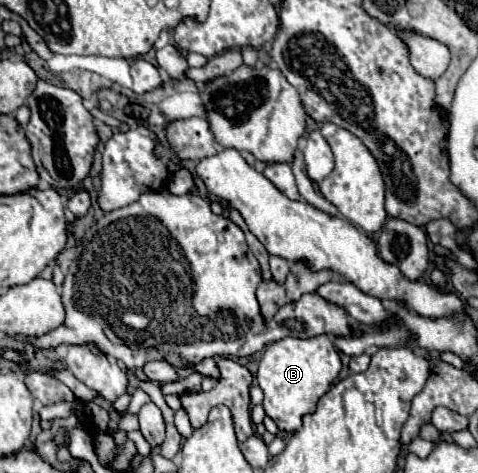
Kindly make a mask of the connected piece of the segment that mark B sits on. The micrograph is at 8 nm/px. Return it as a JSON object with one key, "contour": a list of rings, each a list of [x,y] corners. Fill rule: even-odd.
{"contour":[[[321,335],[315,339],[295,339],[285,337],[281,341],[269,343],[259,363],[257,381],[265,393],[263,407],[265,413],[277,423],[281,431],[293,433],[301,427],[301,417],[315,411],[315,403],[321,395],[329,391],[333,381],[341,371],[341,359],[333,347],[331,337]]]}

